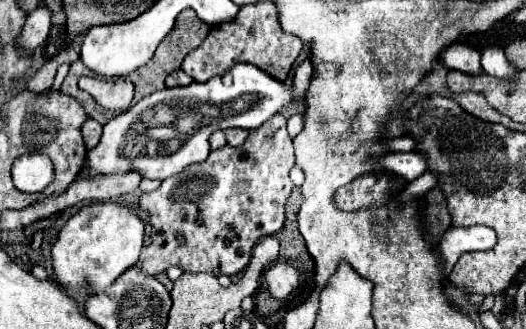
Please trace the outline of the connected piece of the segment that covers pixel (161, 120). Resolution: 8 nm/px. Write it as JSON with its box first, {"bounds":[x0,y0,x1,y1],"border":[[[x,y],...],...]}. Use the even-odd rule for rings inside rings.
{"bounds":[79,63,293,179],"border":[[[239,63],[223,75],[211,77],[205,83],[191,83],[187,87],[173,87],[155,91],[123,113],[117,113],[103,125],[103,137],[97,147],[89,149],[83,167],[79,171],[81,179],[93,179],[109,173],[137,171],[147,179],[167,179],[173,173],[181,173],[187,165],[203,161],[211,147],[209,137],[217,129],[257,129],[281,107],[293,103],[291,83],[277,83],[259,67],[249,63]],[[125,147],[143,149],[135,157],[125,155]]]}

